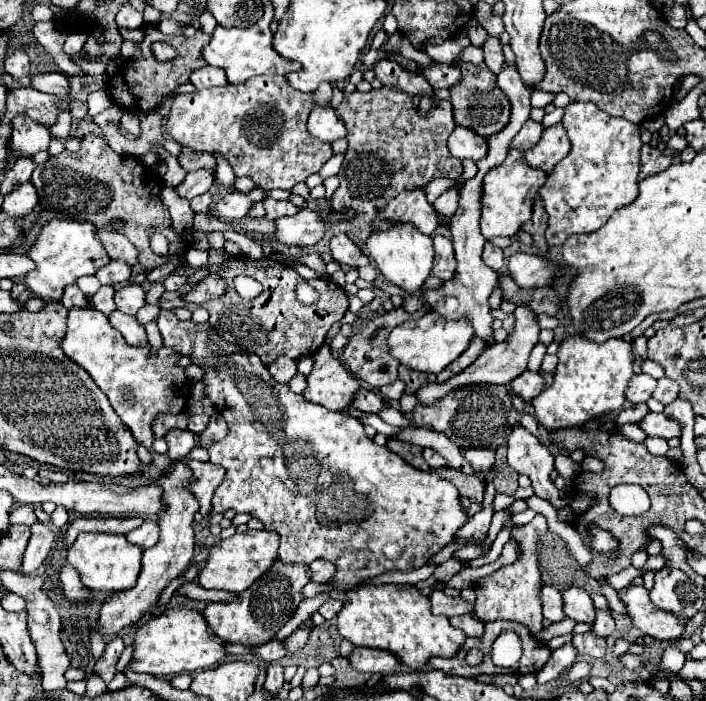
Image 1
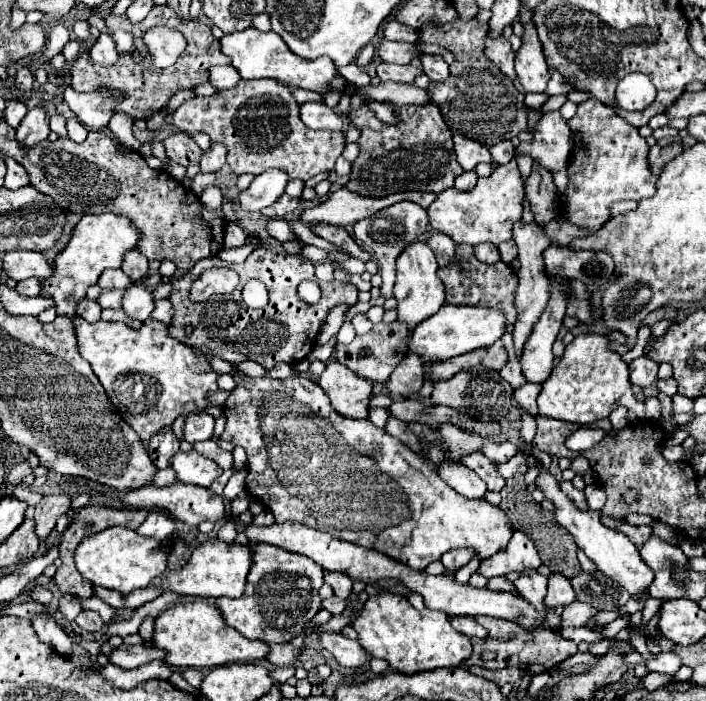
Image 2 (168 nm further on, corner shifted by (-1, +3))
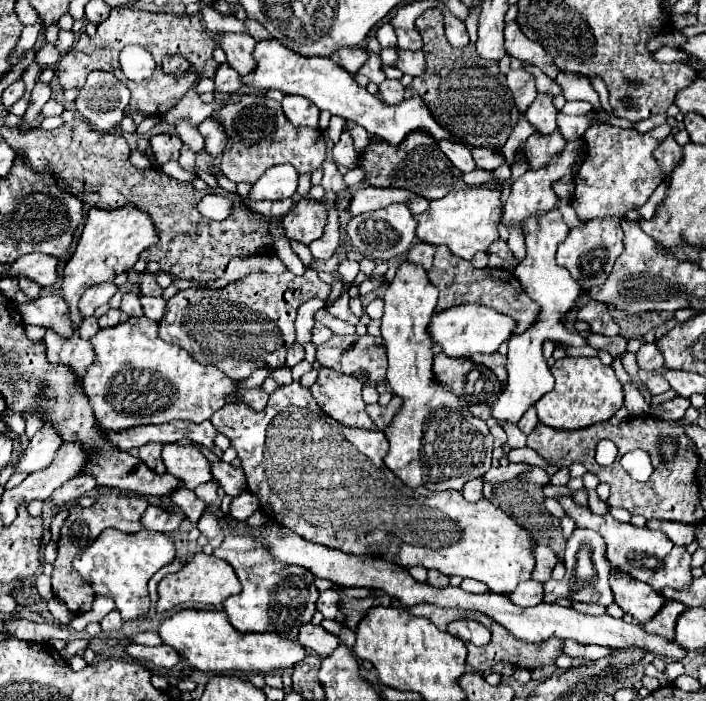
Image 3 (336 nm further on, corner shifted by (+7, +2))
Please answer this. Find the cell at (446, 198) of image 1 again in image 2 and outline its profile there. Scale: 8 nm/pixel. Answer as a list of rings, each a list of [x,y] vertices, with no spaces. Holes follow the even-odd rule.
[[[464,171],[462,175],[458,175],[456,177],[456,181],[454,181],[454,187],[456,189],[472,189],[474,185],[476,185],[476,181],[478,181],[478,175],[476,175],[476,171]]]

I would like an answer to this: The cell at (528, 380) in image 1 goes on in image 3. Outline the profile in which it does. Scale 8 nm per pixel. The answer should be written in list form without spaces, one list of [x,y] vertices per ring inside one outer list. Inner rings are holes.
[[[530,406],[530,408],[526,410],[526,416],[522,416],[522,420],[518,422],[518,428],[520,428],[524,434],[530,434],[530,432],[534,430],[536,422],[538,422],[538,418],[536,418],[536,408]]]

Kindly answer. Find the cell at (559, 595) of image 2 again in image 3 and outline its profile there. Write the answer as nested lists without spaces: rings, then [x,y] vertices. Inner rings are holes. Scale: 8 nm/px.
[[[528,580],[528,582],[522,582],[512,594],[508,594],[508,598],[518,604],[518,606],[534,606],[534,604],[540,604],[544,602],[544,584],[542,582],[536,582],[536,580]]]

